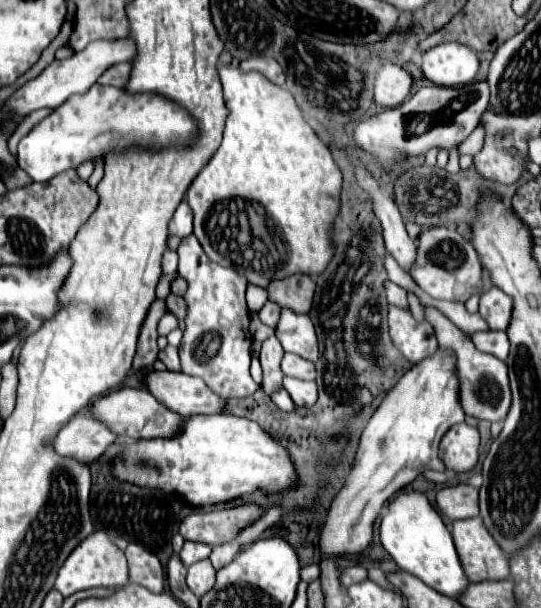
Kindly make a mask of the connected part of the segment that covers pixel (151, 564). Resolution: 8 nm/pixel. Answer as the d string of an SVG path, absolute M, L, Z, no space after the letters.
M129 544L127 550L129 560L129 580L135 584L141 584L149 588L151 592L163 592L165 590L165 574L159 558L151 552L147 552L139 544Z

